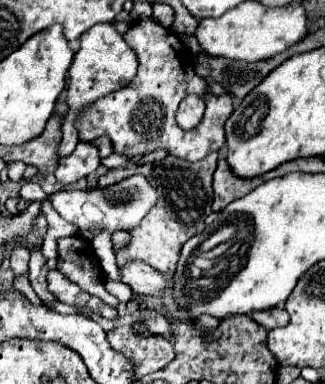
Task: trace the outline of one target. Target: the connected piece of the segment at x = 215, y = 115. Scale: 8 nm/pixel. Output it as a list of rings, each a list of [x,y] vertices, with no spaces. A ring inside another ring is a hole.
[[[152,18],[134,22],[124,34],[124,40],[138,54],[138,74],[130,82],[130,86],[92,102],[78,116],[74,126],[78,130],[80,142],[90,142],[98,136],[108,136],[114,152],[128,158],[138,158],[152,150],[164,148],[168,150],[168,154],[190,162],[202,160],[206,154],[220,150],[224,146],[224,122],[234,110],[232,96],[206,94],[206,80],[196,76],[192,64],[184,66],[184,50],[180,50],[184,48],[184,44],[180,42],[180,38],[168,28],[156,24]],[[186,94],[200,94],[206,98],[204,120],[190,132],[182,130],[174,120],[178,104]]]

